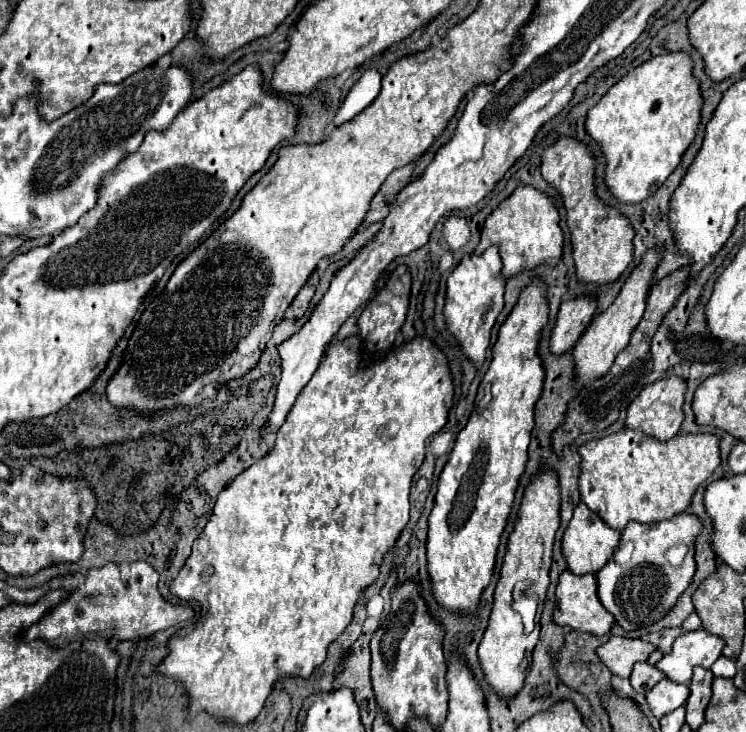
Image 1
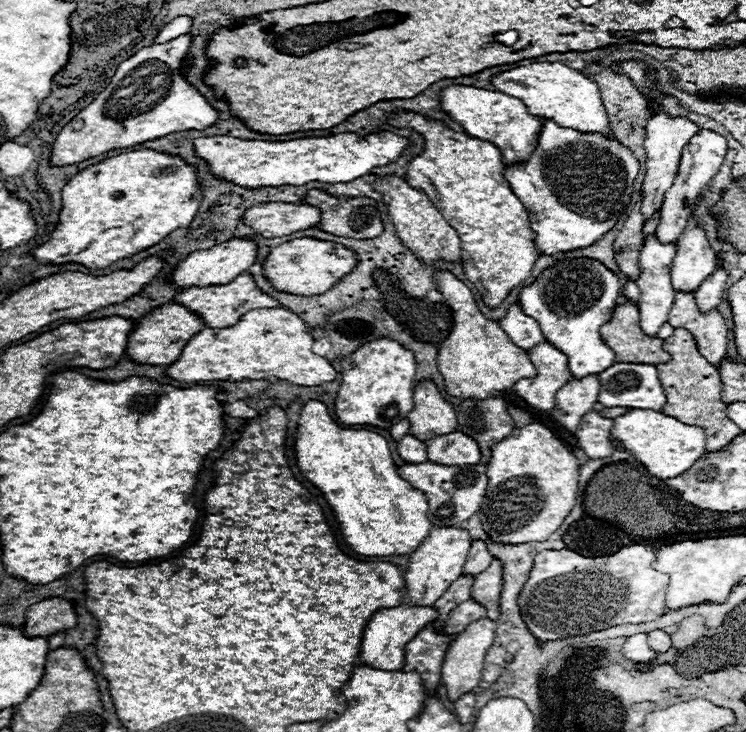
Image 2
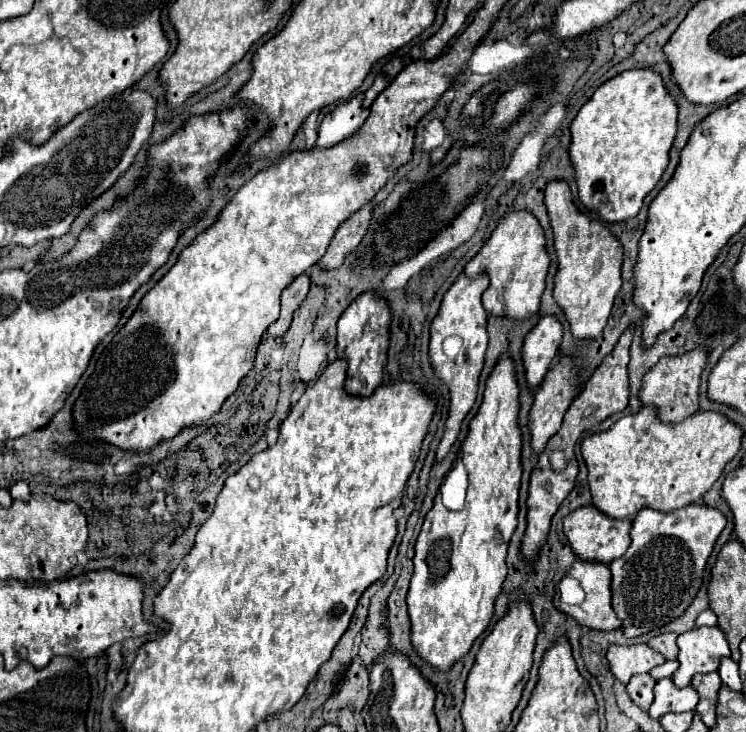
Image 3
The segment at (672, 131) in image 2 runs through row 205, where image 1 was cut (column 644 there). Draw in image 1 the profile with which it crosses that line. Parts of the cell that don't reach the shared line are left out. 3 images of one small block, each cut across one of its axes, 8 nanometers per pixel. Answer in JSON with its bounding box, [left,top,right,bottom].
[596,636,656,678]

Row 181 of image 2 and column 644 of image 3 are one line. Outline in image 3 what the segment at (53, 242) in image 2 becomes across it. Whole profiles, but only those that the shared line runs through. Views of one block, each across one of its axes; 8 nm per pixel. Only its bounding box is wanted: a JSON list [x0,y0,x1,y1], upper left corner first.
[568,68,678,224]

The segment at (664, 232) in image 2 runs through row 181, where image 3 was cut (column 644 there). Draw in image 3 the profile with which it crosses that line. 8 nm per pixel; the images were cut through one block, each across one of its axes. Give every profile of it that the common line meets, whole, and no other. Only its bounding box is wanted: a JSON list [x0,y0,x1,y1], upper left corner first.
[628,674,654,710]

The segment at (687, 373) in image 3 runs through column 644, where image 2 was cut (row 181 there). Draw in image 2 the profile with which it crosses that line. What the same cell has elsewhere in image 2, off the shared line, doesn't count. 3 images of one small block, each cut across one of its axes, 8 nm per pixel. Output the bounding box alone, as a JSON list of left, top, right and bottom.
[374,174,460,264]

